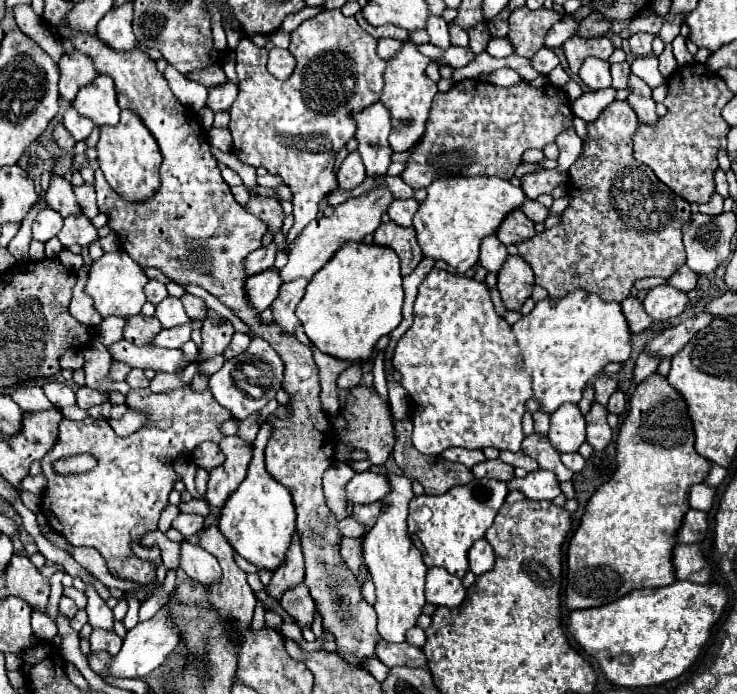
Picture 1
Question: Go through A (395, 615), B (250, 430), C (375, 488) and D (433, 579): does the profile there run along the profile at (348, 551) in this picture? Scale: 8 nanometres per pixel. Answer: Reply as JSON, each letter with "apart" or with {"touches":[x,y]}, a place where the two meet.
{"A":{"touches":[362,551]},"B":"apart","C":"apart","D":"apart"}

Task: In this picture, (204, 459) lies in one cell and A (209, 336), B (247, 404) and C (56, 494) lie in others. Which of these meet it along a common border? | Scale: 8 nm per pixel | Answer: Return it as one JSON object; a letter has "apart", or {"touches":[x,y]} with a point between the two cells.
{"A":"apart","B":"apart","C":{"touches":[201,444]}}

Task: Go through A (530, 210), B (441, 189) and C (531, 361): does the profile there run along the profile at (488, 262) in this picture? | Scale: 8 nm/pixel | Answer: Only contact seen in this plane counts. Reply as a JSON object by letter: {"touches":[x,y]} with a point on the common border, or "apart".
{"A":"apart","B":{"touches":[480,245]},"C":"apart"}

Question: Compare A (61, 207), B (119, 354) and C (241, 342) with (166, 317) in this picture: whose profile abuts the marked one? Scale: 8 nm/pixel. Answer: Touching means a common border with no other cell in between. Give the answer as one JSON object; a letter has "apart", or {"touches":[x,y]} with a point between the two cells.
{"A":"apart","B":"apart","C":"apart"}

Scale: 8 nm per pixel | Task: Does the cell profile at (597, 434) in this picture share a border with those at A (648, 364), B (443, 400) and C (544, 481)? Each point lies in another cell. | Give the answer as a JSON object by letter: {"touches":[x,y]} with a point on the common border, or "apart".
{"A":"apart","B":"apart","C":"apart"}

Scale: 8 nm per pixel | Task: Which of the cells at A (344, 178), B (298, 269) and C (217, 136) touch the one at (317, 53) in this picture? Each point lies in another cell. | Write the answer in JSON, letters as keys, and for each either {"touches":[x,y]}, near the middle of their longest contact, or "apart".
{"A":{"touches":[337,182]},"B":{"touches":[299,234]},"C":{"touches":[232,138]}}

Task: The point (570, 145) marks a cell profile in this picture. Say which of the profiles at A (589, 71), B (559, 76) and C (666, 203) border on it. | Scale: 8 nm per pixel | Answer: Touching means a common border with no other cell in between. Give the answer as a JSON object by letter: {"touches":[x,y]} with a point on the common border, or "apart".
{"A":"apart","B":"apart","C":{"touches":[579,156]}}

